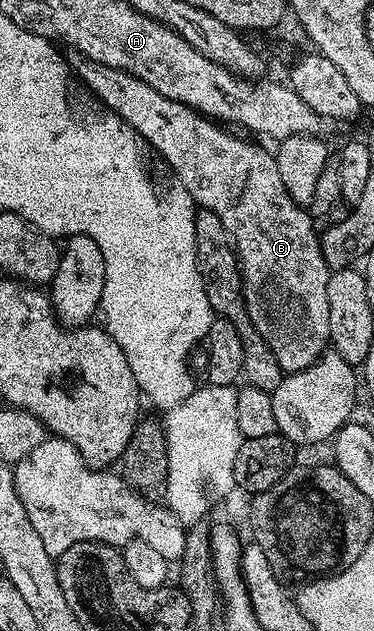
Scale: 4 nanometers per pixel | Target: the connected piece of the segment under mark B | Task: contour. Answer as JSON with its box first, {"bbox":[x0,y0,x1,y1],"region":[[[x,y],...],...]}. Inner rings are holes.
{"bbox":[66,50,330,373],"region":[[[73,50],[67,52],[66,62],[75,78],[77,75],[108,106],[107,110],[111,114],[118,116],[121,123],[128,124],[147,146],[149,143],[172,166],[173,173],[180,178],[179,186],[189,191],[197,208],[213,211],[218,221],[222,221],[240,261],[244,304],[250,313],[250,321],[254,321],[254,327],[258,329],[262,341],[270,345],[270,353],[278,357],[280,368],[291,373],[318,362],[330,347],[330,301],[326,301],[330,268],[322,253],[321,232],[318,227],[316,231],[317,220],[292,199],[286,185],[282,183],[275,154],[271,150],[263,151],[262,148],[223,131],[228,129],[219,122],[178,101],[162,97],[162,93],[150,89],[146,81],[138,81],[138,77],[122,69],[110,69],[110,65],[90,61],[82,53]]]}

